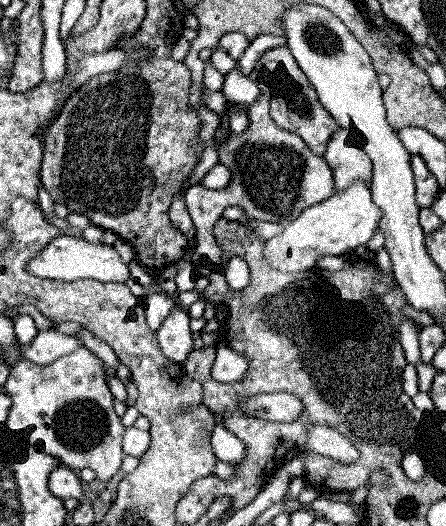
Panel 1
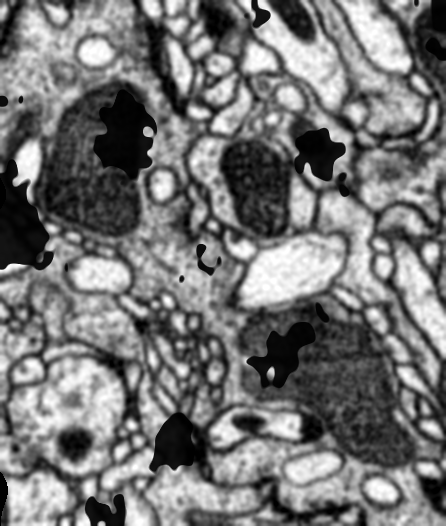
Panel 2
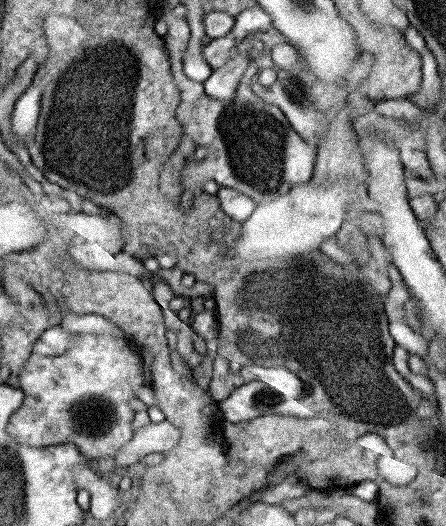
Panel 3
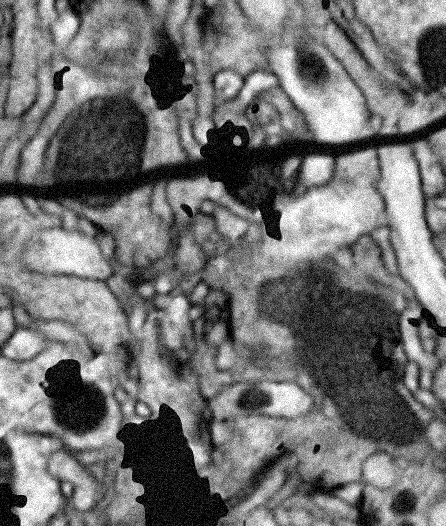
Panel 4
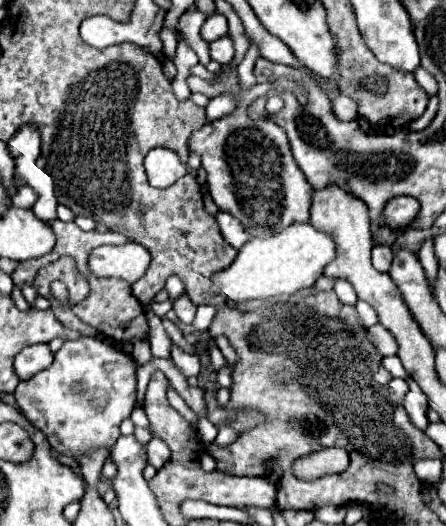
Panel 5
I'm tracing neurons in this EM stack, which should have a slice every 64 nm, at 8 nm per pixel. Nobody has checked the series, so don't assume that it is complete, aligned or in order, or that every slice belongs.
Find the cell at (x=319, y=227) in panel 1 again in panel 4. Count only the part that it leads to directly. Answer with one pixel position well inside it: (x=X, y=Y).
(x=334, y=217)

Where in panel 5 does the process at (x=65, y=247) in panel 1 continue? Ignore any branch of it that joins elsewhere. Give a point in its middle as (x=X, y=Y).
(x=127, y=262)

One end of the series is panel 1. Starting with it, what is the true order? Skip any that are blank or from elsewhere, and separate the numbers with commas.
1, 4, 3, 2, 5

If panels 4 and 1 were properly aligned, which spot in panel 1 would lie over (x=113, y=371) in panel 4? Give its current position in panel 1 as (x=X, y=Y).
(x=113, y=387)

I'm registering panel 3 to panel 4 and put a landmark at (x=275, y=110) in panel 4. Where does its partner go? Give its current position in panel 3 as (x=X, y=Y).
(x=266, y=46)

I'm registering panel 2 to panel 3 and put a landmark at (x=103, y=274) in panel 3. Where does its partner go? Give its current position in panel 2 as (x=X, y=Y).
(x=84, y=300)

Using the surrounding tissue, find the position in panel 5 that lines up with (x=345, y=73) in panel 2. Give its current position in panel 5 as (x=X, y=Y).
(x=347, y=63)

